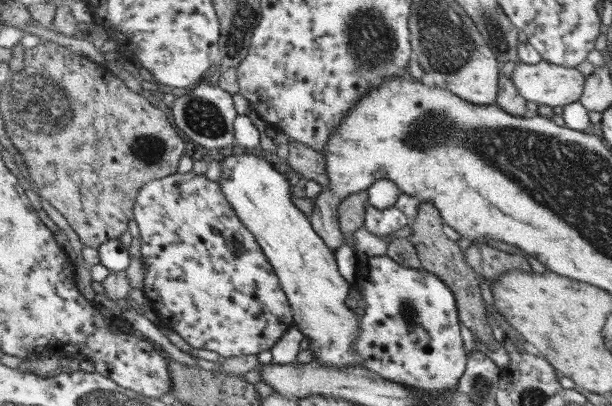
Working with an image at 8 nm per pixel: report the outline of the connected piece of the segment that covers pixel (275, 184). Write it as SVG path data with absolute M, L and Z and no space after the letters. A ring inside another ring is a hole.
M231 154L221 160L223 174L220 179L226 198L233 203L234 210L240 215L242 222L253 231L257 241L272 263L274 270L281 279L282 288L289 295L293 306L296 327L303 336L308 337L309 349L315 353L314 362L330 368L366 368L364 361L358 357L358 334L362 334L361 316L346 306L346 300L351 294L350 284L338 272L338 262L334 252L326 244L324 238L314 230L311 220L292 202L292 187L284 174L280 174L274 165L264 158L254 154Z

